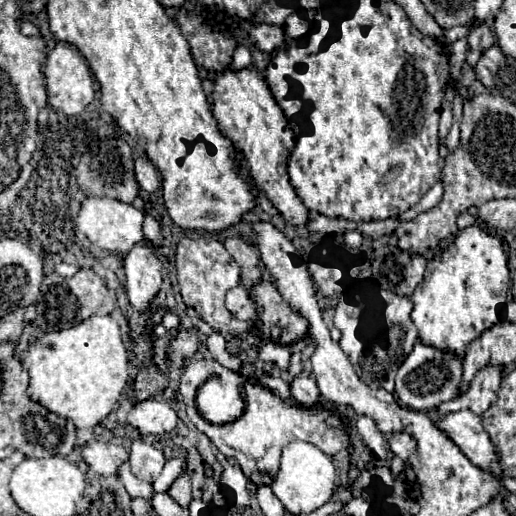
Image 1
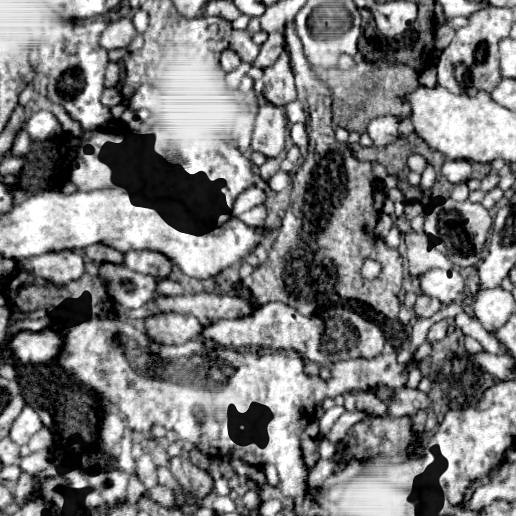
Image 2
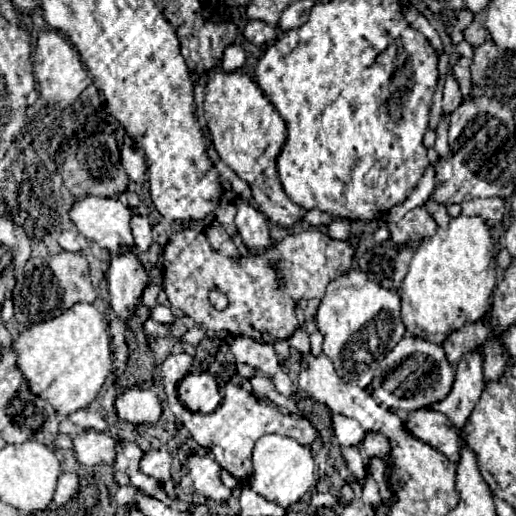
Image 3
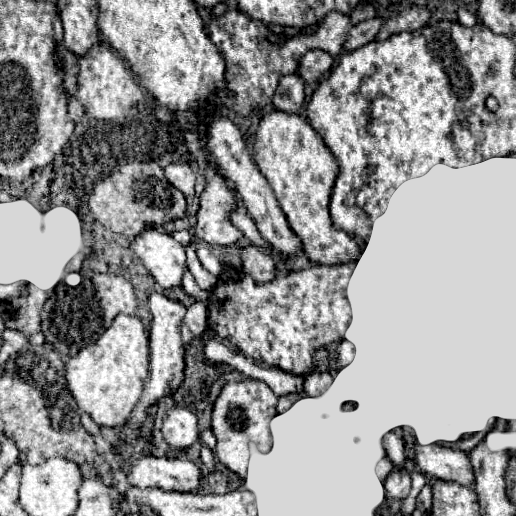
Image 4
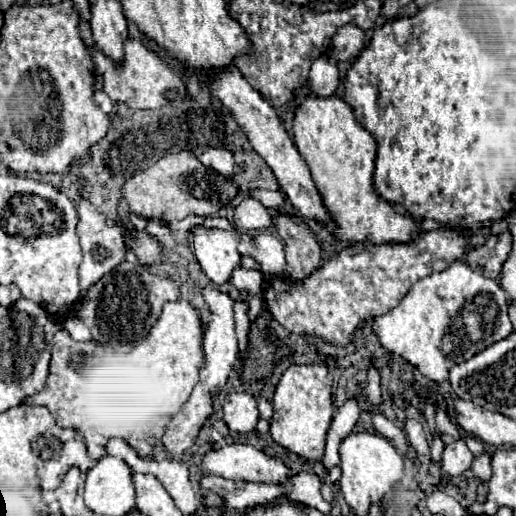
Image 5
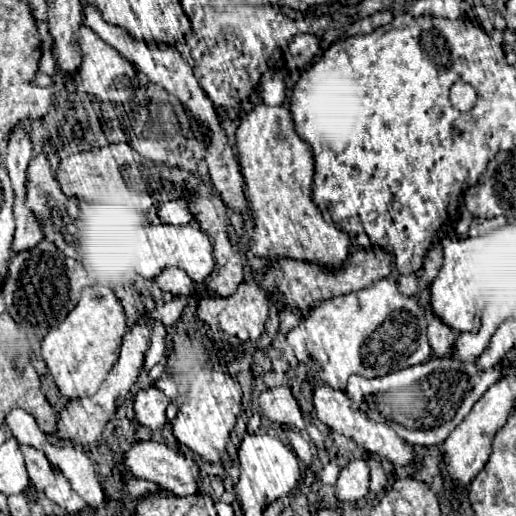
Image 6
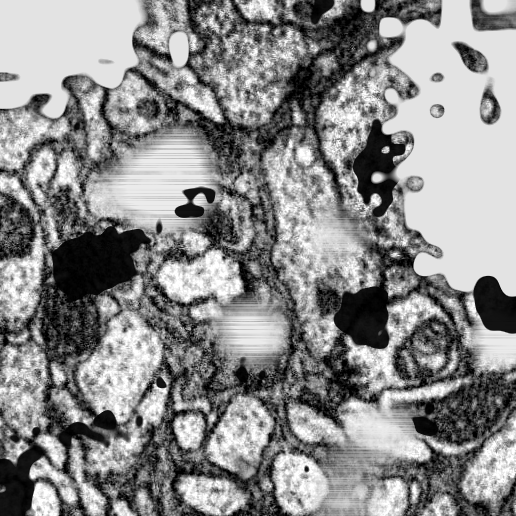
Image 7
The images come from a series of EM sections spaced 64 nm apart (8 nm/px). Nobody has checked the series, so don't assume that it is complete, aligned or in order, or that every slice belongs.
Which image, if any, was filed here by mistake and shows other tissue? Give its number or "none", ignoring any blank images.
2

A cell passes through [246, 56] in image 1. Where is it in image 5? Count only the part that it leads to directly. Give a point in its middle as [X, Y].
[325, 76]

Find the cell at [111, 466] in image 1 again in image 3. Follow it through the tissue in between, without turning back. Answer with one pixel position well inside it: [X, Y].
[92, 448]

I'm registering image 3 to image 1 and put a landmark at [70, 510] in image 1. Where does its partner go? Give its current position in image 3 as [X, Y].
[47, 498]

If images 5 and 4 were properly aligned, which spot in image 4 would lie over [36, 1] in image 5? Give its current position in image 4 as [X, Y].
[10, 2]

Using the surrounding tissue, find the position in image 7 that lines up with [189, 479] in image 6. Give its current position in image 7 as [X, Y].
[226, 500]

